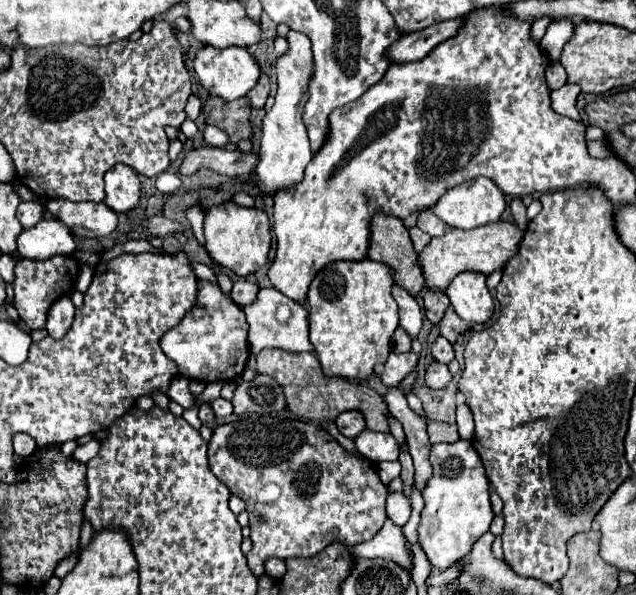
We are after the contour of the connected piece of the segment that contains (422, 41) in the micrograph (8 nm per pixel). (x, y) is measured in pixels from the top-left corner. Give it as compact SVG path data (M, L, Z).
M464 17L460 19L450 19L450 21L442 21L436 25L430 25L422 31L416 33L408 33L404 35L398 43L394 43L390 47L388 57L394 63L412 63L412 61L420 61L424 59L436 45L440 45L440 41L446 41L450 37L456 37L458 31L464 25Z

